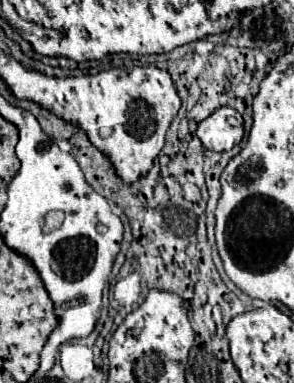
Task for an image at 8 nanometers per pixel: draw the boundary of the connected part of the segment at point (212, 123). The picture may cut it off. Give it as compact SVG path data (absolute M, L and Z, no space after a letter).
M221 106L199 124L197 136L207 150L231 150L243 140L243 116L229 106Z

